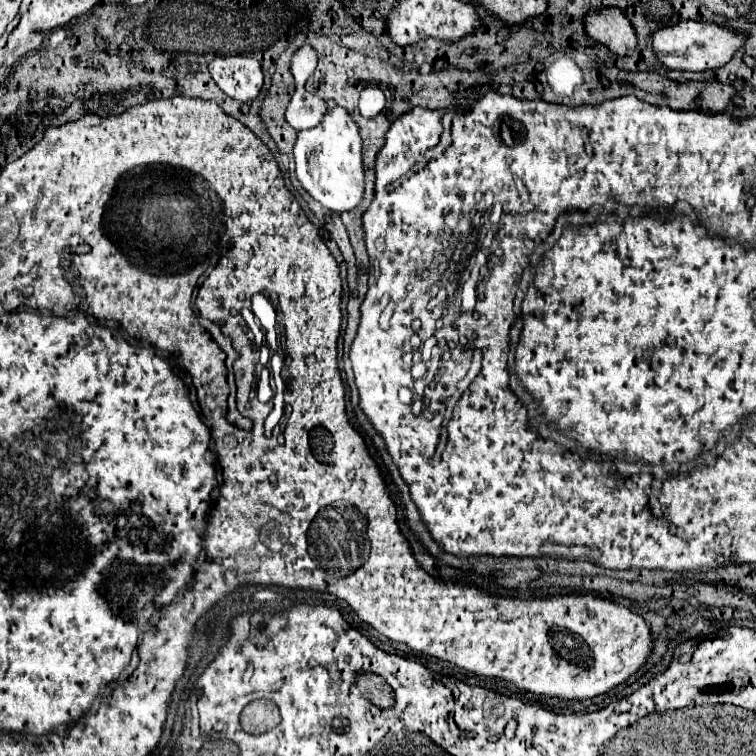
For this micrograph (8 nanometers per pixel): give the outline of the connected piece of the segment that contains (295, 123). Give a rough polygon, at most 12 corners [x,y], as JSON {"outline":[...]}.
{"outline":[[296,88],[286,122],[294,130],[318,126],[328,104]]}

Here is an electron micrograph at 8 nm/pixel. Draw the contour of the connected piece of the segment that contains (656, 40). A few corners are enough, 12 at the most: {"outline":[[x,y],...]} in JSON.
{"outline":[[682,20],[650,34],[670,70],[702,72],[730,62],[744,36]]}

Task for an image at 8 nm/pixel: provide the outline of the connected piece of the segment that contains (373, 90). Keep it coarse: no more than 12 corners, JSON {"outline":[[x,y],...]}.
{"outline":[[366,86],[360,94],[360,114],[382,112],[382,90]]}

